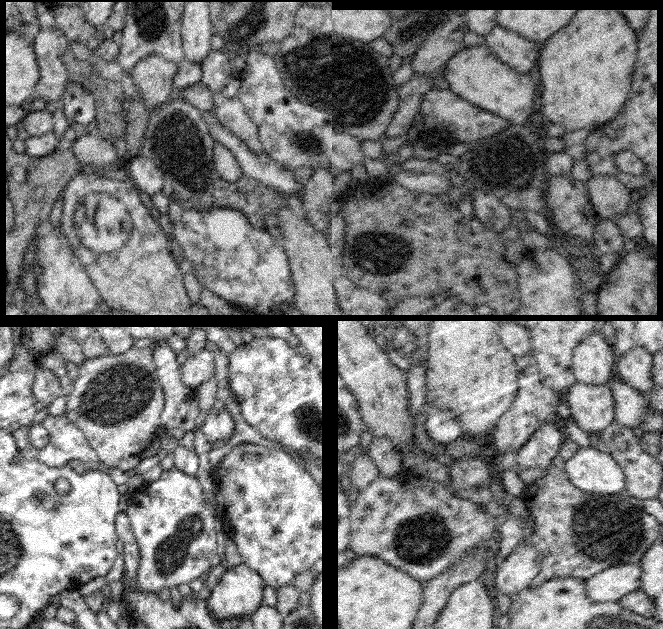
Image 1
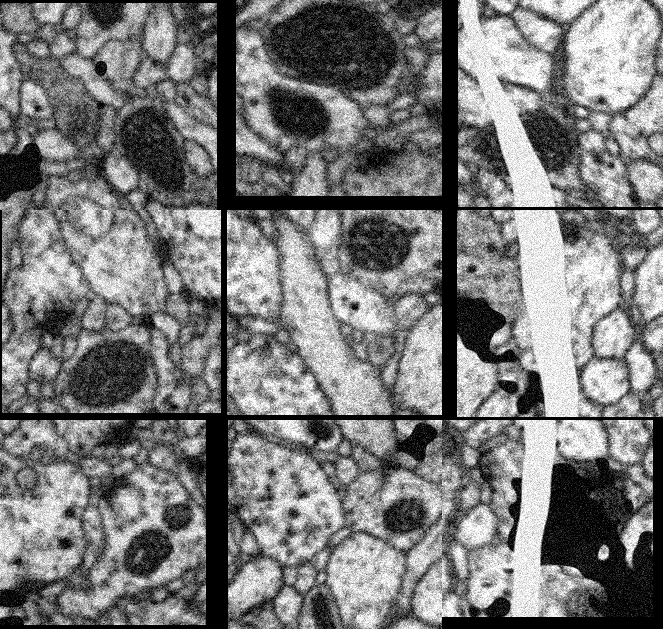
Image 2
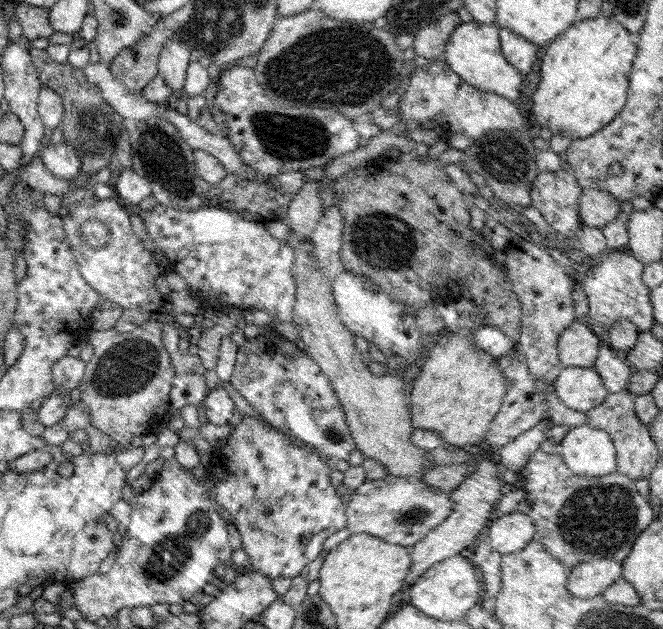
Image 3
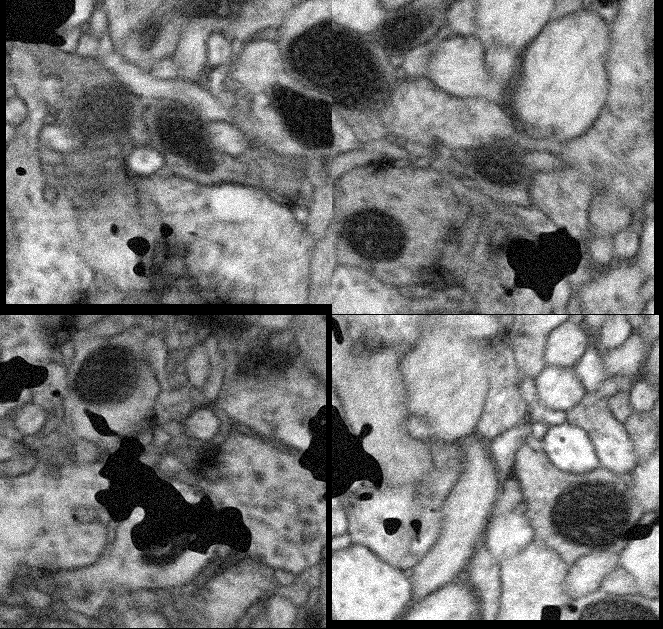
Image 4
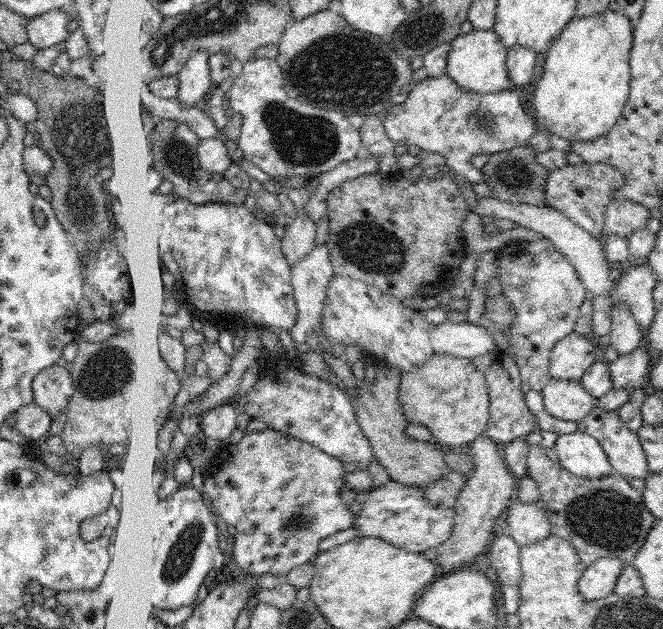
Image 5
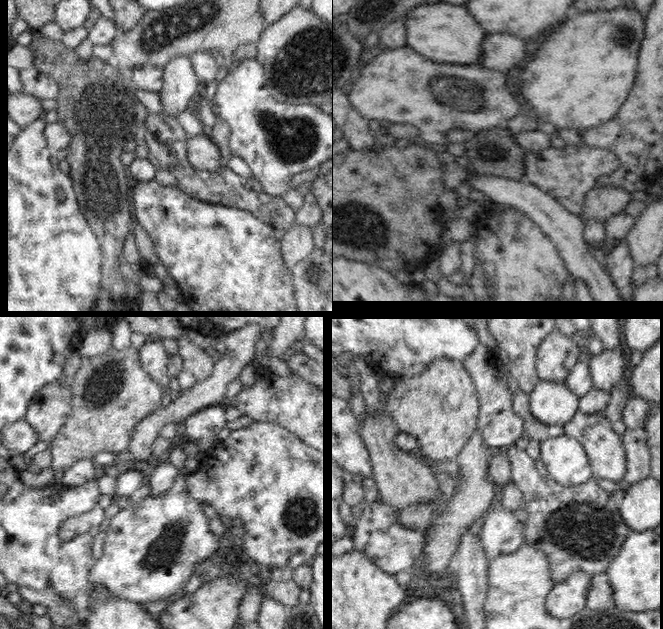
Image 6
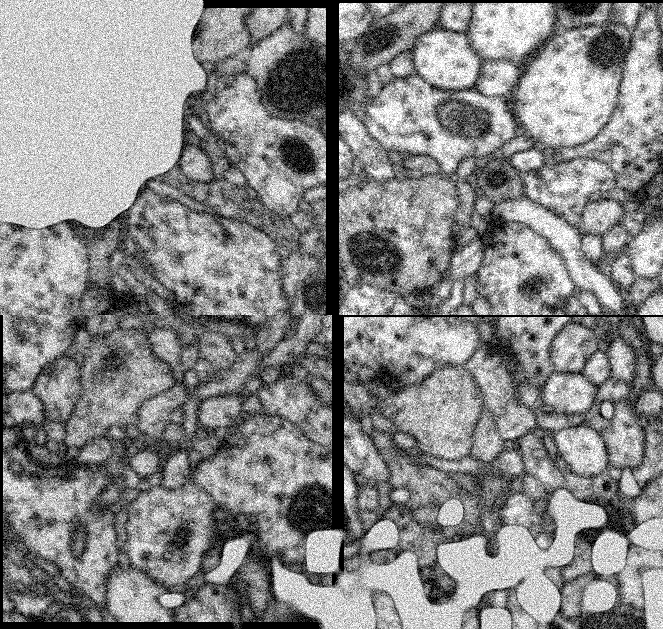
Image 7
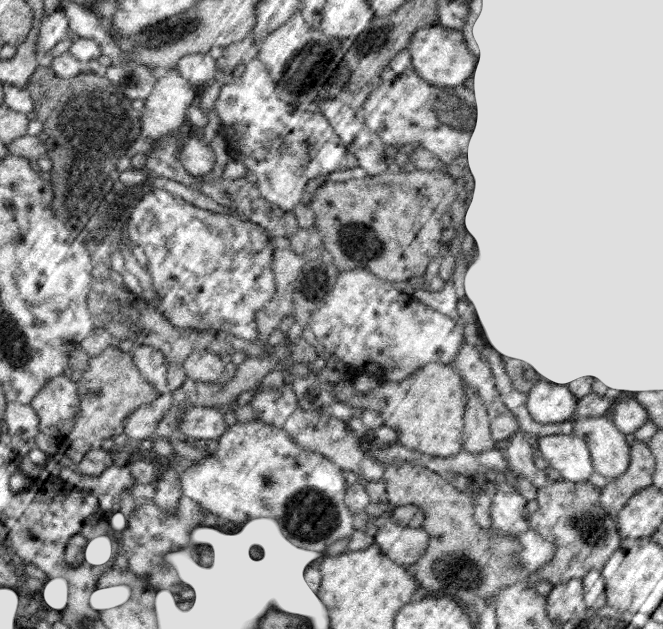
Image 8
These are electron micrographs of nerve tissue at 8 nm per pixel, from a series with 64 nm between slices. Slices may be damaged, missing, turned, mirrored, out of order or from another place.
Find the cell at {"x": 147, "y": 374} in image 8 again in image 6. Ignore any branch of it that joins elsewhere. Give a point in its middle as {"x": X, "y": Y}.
{"x": 155, "y": 359}

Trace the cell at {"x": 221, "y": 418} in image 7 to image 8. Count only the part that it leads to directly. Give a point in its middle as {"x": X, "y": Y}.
{"x": 207, "y": 423}

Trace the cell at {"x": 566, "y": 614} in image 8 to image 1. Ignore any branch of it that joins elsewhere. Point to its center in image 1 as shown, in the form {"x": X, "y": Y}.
{"x": 612, "y": 584}

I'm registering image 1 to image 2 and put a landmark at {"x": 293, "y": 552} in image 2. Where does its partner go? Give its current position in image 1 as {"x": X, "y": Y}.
{"x": 271, "y": 572}

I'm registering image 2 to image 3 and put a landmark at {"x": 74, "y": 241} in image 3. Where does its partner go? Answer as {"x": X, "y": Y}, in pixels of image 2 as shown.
{"x": 68, "y": 217}

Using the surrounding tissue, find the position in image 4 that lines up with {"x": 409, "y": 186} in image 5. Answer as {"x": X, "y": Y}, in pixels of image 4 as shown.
{"x": 401, "y": 175}

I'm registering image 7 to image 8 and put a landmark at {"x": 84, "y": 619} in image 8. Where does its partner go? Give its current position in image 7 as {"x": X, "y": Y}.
{"x": 87, "y": 606}

